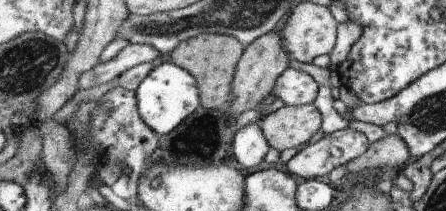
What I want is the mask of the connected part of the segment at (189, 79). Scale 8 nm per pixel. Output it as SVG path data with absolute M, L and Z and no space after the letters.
M171 61L155 66L137 89L136 98L144 122L159 136L176 130L192 113L202 105L197 80L185 68Z

